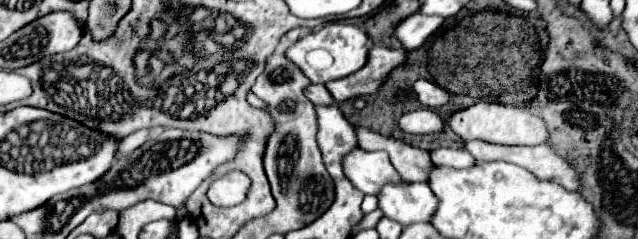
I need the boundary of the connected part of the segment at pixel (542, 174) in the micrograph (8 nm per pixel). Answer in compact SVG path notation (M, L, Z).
M463 141L465 149L477 161L507 161L515 163L527 171L531 171L541 181L553 181L567 191L579 189L577 171L557 157L557 153L547 145L533 147L509 147L509 145L493 145L483 141Z

